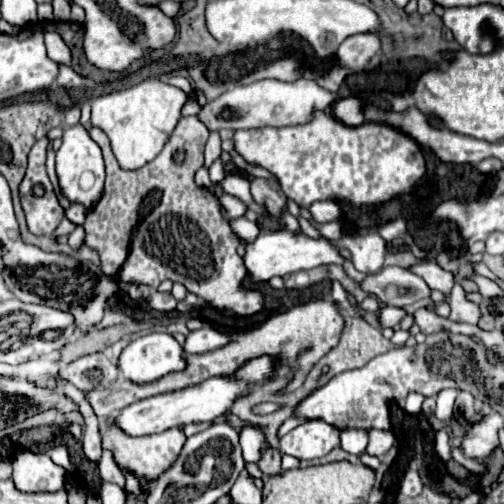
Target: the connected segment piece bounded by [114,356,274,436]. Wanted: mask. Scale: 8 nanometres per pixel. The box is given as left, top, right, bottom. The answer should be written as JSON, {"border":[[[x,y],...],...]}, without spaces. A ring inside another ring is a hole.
{"border":[[[262,356],[262,358],[250,360],[248,364],[244,364],[244,368],[240,368],[240,372],[236,372],[232,378],[220,378],[218,376],[218,378],[206,380],[204,384],[184,388],[180,392],[160,394],[160,396],[152,396],[152,398],[140,400],[136,404],[130,404],[128,408],[120,410],[120,414],[114,416],[114,424],[126,436],[150,436],[150,434],[158,434],[158,432],[164,432],[164,430],[170,430],[176,426],[182,428],[182,426],[192,424],[192,422],[210,422],[210,420],[216,420],[218,416],[222,416],[224,412],[228,412],[238,394],[252,388],[254,384],[268,380],[272,374],[274,374],[272,358]]]}

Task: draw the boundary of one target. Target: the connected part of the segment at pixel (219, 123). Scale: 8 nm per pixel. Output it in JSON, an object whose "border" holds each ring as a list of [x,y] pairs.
{"border":[[[298,78],[296,82],[280,82],[280,80],[258,80],[248,86],[234,86],[232,90],[224,92],[216,100],[208,102],[200,108],[198,120],[206,124],[210,132],[222,128],[264,128],[264,126],[292,126],[304,124],[310,120],[312,110],[326,110],[338,100],[338,94],[320,88],[314,80]]]}

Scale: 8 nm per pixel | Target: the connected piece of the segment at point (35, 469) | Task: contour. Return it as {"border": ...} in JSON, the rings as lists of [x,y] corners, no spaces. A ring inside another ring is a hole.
{"border":[[[24,450],[12,462],[14,484],[20,492],[58,492],[64,488],[66,472],[50,460],[48,454]]]}

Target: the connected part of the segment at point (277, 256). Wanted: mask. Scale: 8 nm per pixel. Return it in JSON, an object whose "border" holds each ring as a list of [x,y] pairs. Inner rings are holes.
{"border":[[[276,230],[276,232],[260,232],[254,242],[246,244],[244,264],[254,282],[270,282],[274,276],[288,276],[300,270],[312,270],[322,264],[342,264],[344,258],[338,254],[338,248],[334,248],[328,240],[312,240],[304,234],[294,236],[288,230]]]}

